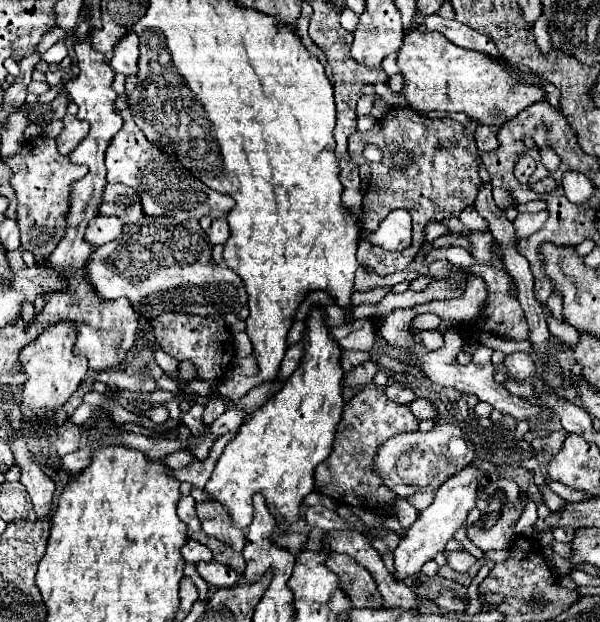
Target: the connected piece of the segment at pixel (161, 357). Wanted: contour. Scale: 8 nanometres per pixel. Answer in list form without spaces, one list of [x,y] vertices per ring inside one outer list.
[[[156,341],[150,343],[148,347],[154,351],[156,363],[164,372],[169,373],[170,377],[174,379],[176,377],[179,362],[166,354]]]

